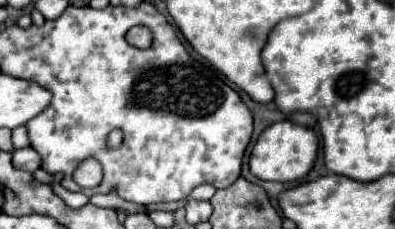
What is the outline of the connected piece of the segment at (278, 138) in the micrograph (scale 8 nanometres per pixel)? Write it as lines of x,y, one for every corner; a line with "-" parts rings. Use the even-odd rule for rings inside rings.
278,121
272,123
262,131
258,137
252,155
250,155
250,171
254,177
262,181
280,181
280,183
292,183
310,173
314,167
318,155
318,137
310,127
296,125
292,121

